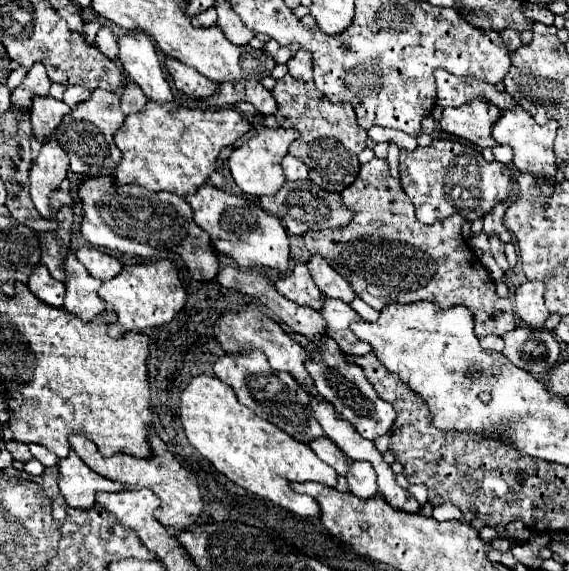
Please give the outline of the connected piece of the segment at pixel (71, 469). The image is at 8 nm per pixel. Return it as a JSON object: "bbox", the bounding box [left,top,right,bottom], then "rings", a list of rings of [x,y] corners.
{"bbox":[60,451,126,509],"rings":[[[70,451],[66,459],[60,459],[60,491],[66,499],[66,503],[74,509],[92,509],[96,507],[96,493],[110,491],[120,493],[126,491],[122,483],[112,483],[110,479],[104,479],[96,475],[90,467],[84,467],[84,461]]]}

